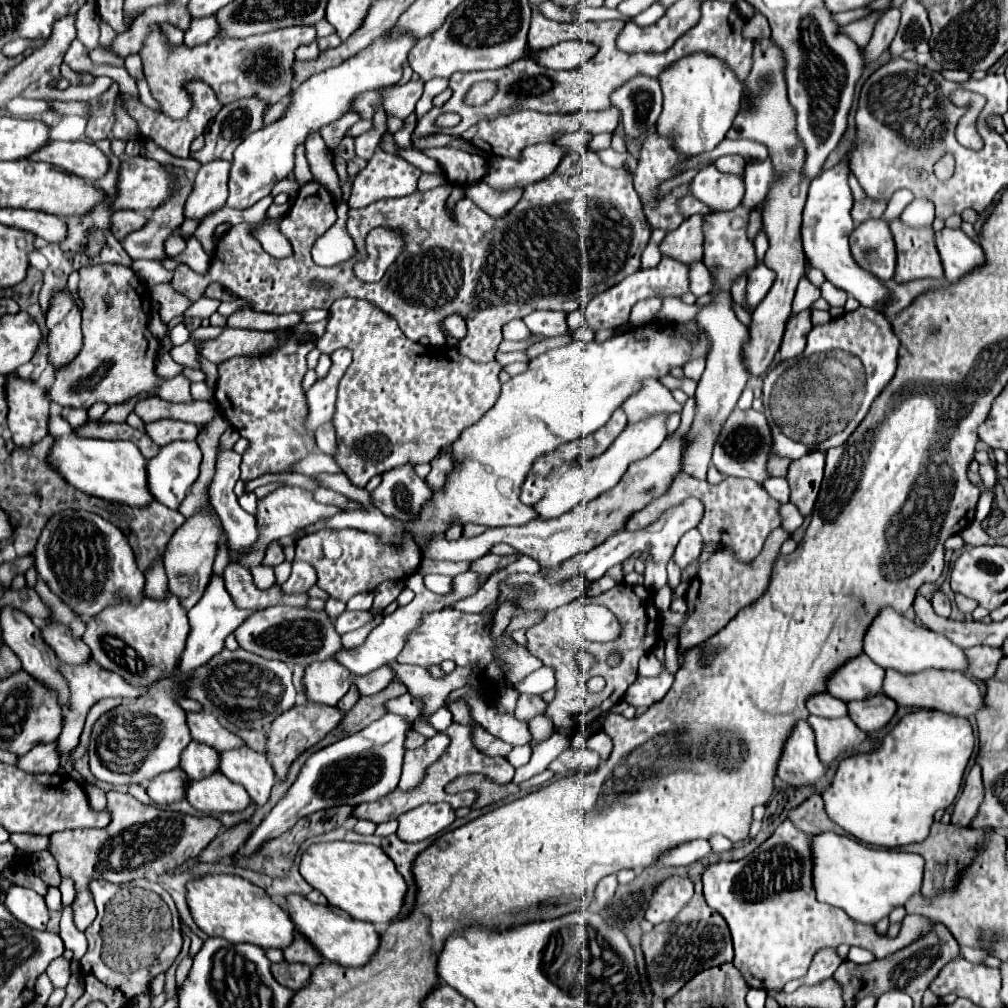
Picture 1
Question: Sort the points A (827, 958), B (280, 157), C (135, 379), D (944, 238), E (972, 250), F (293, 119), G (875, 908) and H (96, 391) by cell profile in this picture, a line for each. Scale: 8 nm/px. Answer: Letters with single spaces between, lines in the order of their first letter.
A
B F
C H
D E
G

